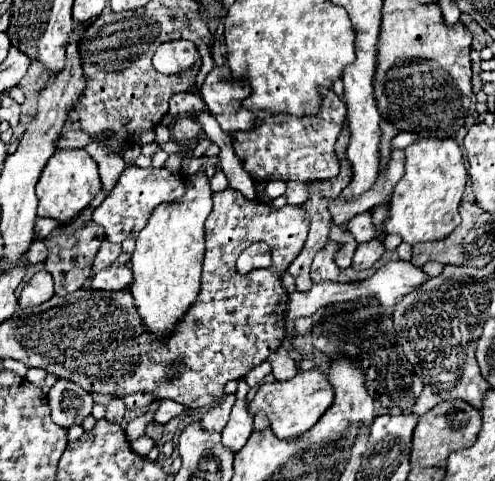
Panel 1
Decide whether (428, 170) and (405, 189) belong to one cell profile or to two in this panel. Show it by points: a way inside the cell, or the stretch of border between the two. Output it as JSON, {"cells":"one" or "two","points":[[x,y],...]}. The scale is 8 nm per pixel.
{"cells":"one","points":[[409,190]]}

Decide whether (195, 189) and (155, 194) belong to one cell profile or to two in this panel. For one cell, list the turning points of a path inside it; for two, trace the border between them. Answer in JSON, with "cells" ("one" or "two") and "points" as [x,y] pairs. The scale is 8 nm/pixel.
{"cells":"two","points":[[135,236],[144,228],[152,210],[157,205],[173,202],[184,195],[184,176]]}

